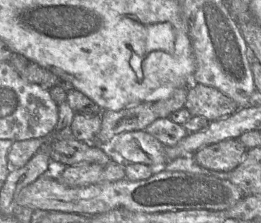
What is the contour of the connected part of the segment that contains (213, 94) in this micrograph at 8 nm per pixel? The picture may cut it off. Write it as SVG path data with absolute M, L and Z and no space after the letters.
M190 83L185 108L191 116L201 116L214 122L235 113L239 106L218 89Z

